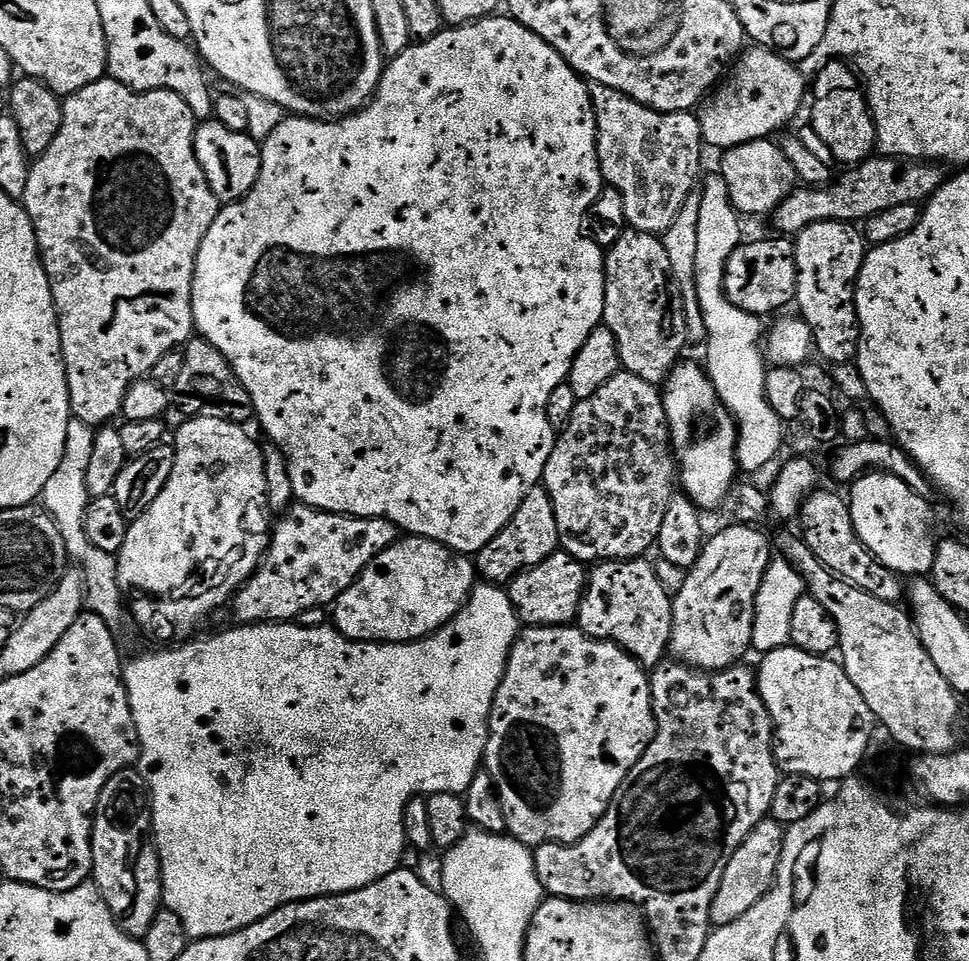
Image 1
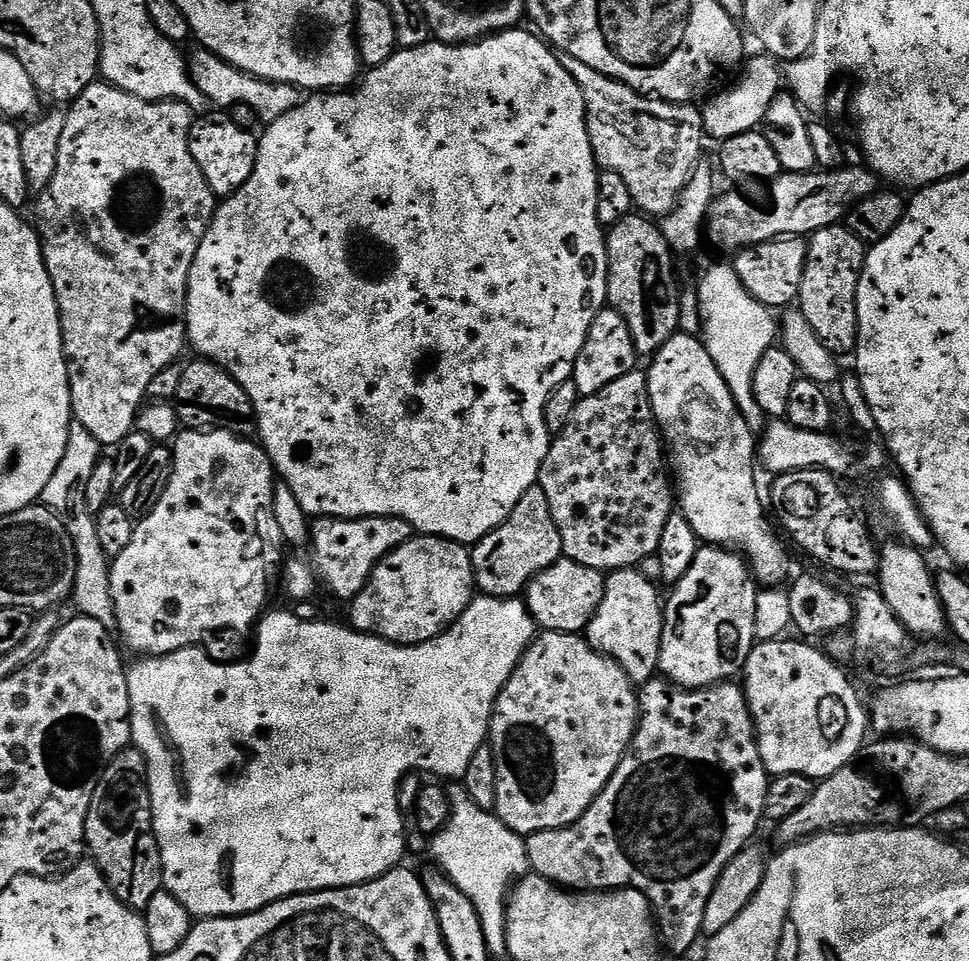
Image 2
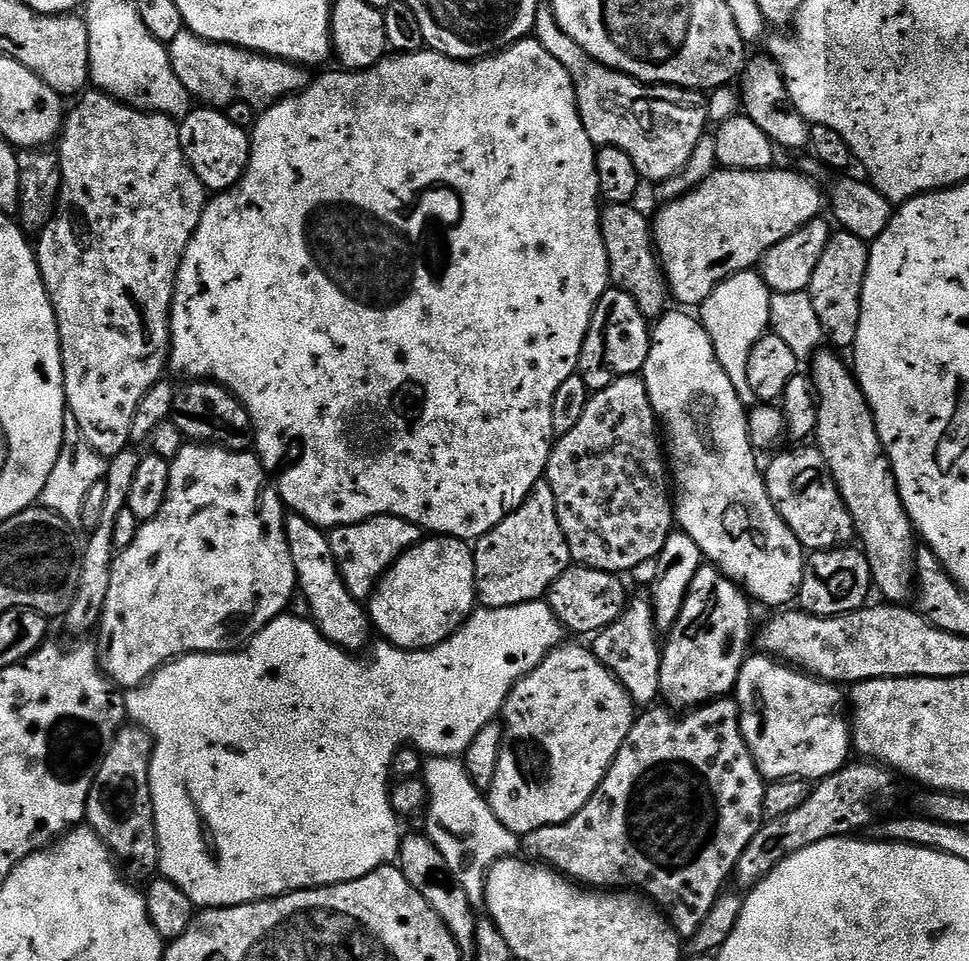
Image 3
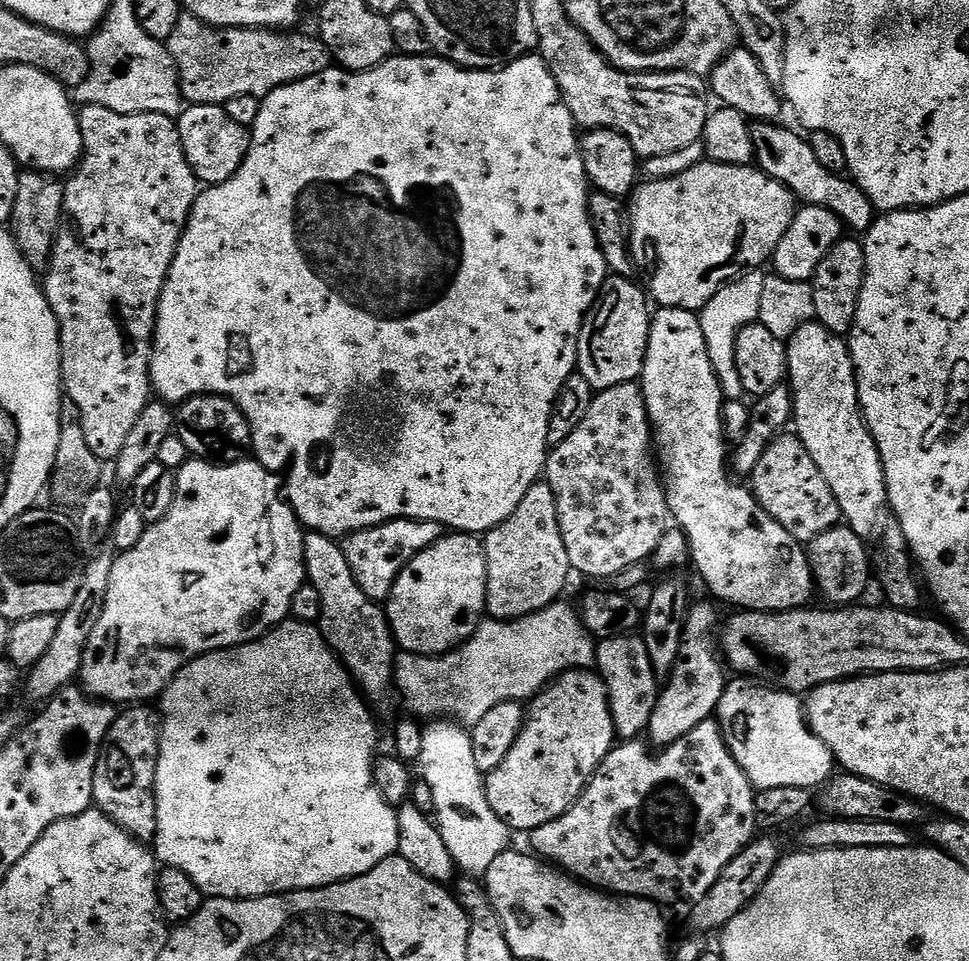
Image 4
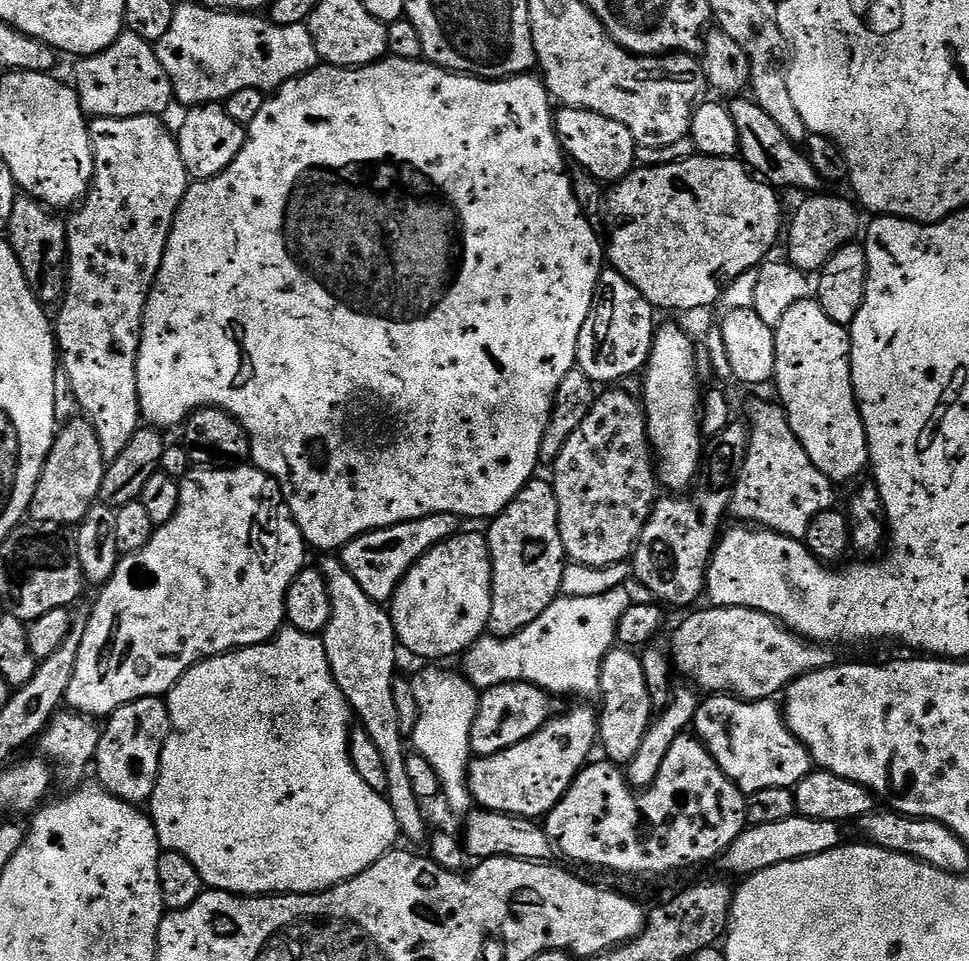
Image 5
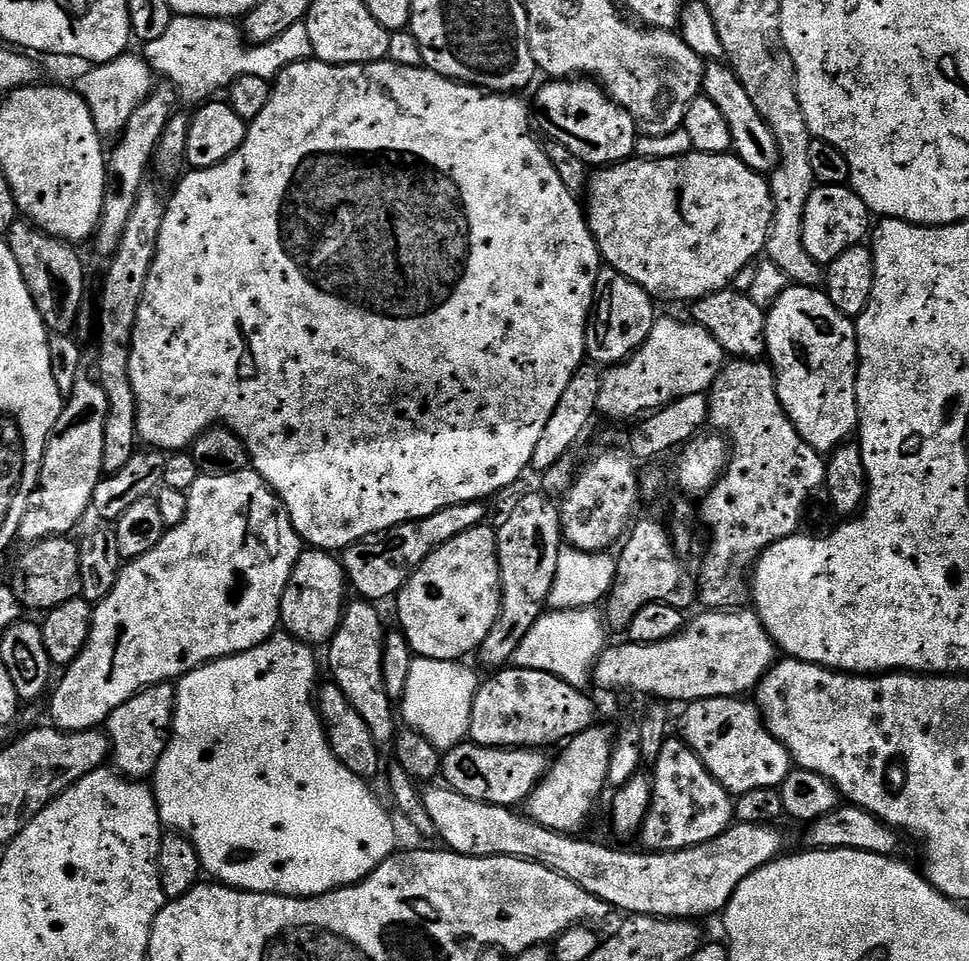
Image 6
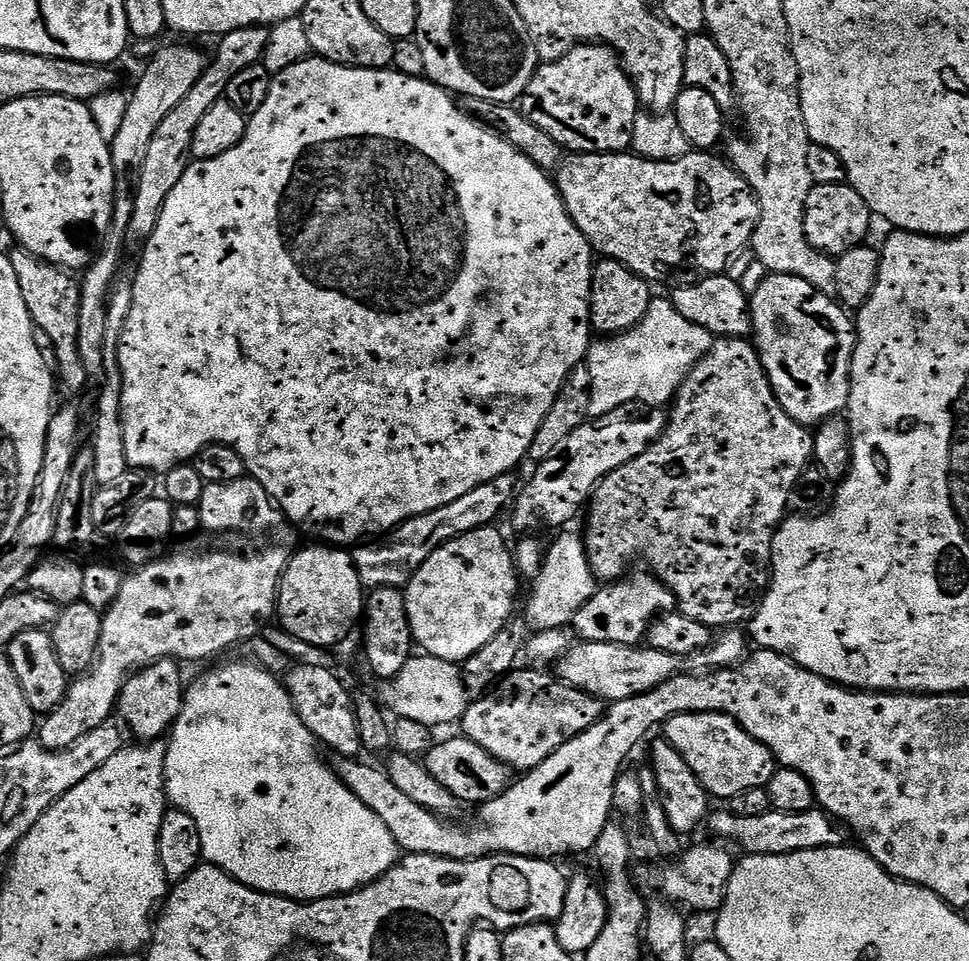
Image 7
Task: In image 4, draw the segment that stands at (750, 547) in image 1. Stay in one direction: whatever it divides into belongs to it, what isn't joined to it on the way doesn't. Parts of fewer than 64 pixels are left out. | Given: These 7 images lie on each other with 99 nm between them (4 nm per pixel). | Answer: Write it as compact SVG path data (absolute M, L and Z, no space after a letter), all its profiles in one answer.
M693 603L689 607L677 662L661 687L654 714L650 714L646 736L653 745L656 743L657 749L669 748L674 742L678 742L678 738L686 738L690 730L715 717L716 707L724 693L726 668L722 663L717 637L716 640L712 637L715 632L717 635L718 625L721 623L720 616L716 613L717 605L712 604Z

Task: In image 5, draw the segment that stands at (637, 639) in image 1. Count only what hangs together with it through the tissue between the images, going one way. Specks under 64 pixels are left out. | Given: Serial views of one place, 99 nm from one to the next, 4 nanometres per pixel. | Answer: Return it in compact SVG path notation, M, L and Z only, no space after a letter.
M614 646L611 650L606 654L606 658L602 662L602 674L600 675L600 690L598 693L598 701L600 700L600 704L598 703L598 744L602 749L604 747L603 755L607 757L607 759L611 760L612 763L618 764L621 766L626 766L629 762L634 758L634 754L638 754L638 750L642 747L642 738L646 738L646 734L648 733L648 727L651 726L652 721L654 719L654 711L650 702L649 691L646 688L646 675L643 673L643 666L641 662L641 657L637 655L633 649L627 646Z

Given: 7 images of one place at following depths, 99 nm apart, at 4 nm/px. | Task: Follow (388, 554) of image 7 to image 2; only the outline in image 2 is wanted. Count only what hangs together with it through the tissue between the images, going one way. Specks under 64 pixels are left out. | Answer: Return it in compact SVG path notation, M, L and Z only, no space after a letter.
M361 516L359 520L317 519L310 528L312 564L308 560L289 559L283 565L282 581L284 580L284 588L288 591L289 601L309 599L316 588L316 576L338 599L352 601L364 589L378 562L411 540L413 535L412 525L397 516Z

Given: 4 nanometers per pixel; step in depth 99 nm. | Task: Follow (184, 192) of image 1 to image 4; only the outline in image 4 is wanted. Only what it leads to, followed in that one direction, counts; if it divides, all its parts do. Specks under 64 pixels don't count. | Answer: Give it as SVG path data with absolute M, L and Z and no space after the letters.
M97 104L83 105L78 115L84 151L80 163L76 165L64 184L64 213L60 219L60 231L56 233L56 244L52 247L52 258L48 261L42 287L44 297L48 300L50 310L54 310L60 327L60 375L63 391L67 399L72 400L74 406L78 406L78 414L82 414L82 434L86 434L86 446L90 446L90 451L102 462L114 462L126 447L126 437L130 435L134 422L138 422L138 414L142 414L142 410L153 395L152 378L148 371L152 361L152 342L156 338L156 311L164 280L168 277L168 271L174 262L178 242L182 238L188 215L198 195L198 181L194 170L190 170L190 162L186 162L180 129L173 117L157 112L118 114Z

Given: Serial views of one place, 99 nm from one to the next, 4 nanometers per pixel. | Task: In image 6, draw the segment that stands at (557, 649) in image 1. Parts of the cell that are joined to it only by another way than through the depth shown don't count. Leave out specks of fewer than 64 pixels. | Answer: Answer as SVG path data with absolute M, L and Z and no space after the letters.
M471 742L456 744L443 753L442 780L458 794L466 794L466 798L503 808L520 806L549 770L550 760L544 754L534 748L484 748Z

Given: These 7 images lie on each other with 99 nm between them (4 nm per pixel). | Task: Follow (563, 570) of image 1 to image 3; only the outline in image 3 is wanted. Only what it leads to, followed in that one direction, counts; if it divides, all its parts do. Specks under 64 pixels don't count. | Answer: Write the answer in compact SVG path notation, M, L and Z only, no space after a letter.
M570 566L548 588L546 603L550 611L556 615L556 620L569 633L577 632L578 635L588 638L610 626L624 613L626 584L624 580L620 580L623 579L619 575L610 572Z

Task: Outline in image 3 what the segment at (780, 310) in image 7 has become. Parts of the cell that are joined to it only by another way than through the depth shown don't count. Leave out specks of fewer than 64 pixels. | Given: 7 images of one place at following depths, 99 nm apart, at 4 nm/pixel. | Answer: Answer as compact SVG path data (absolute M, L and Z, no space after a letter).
M827 351L816 352L810 360L817 402L814 444L820 449L820 457L826 462L842 502L856 524L858 544L870 562L875 591L881 592L887 603L903 605L914 596L914 553L918 540L912 519L900 501L892 466L884 454L872 411L864 400L853 369L845 361L844 365L835 351Z

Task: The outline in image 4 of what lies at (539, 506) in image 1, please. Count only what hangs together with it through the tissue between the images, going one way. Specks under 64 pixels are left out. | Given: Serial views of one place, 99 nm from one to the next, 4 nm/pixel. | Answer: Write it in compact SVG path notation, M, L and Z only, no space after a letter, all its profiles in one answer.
M537 482L526 490L518 510L483 537L486 558L486 612L493 620L517 620L557 603L572 572L562 542L554 490L546 482Z

